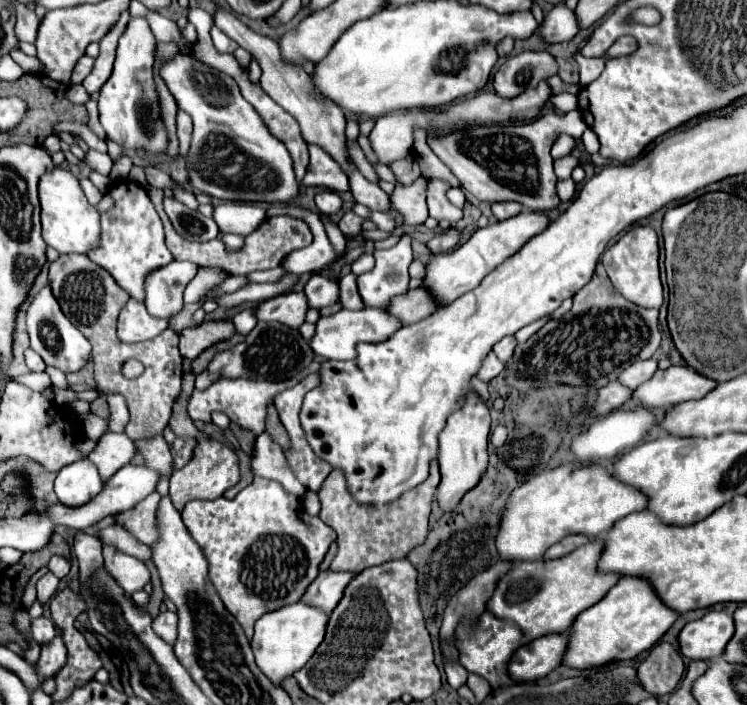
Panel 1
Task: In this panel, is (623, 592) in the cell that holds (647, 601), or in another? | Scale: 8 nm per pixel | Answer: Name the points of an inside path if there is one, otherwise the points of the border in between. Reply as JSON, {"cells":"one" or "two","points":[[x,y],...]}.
{"cells":"one","points":[[633,600]]}

